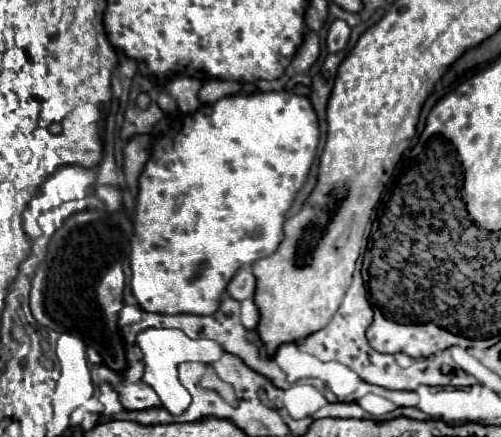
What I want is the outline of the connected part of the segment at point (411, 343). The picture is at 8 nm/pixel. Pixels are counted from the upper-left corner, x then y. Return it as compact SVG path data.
M377 312L377 320L373 320L373 324L367 330L367 340L371 344L373 350L381 352L381 354L397 354L403 352L411 358L419 358L419 356L431 356L439 350L445 350L449 346L461 346L461 348L471 348L475 346L473 340L465 340L463 336L453 336L451 332L445 332L443 328L437 328L435 324L393 324L391 320L385 320L385 316L381 316L381 312Z

